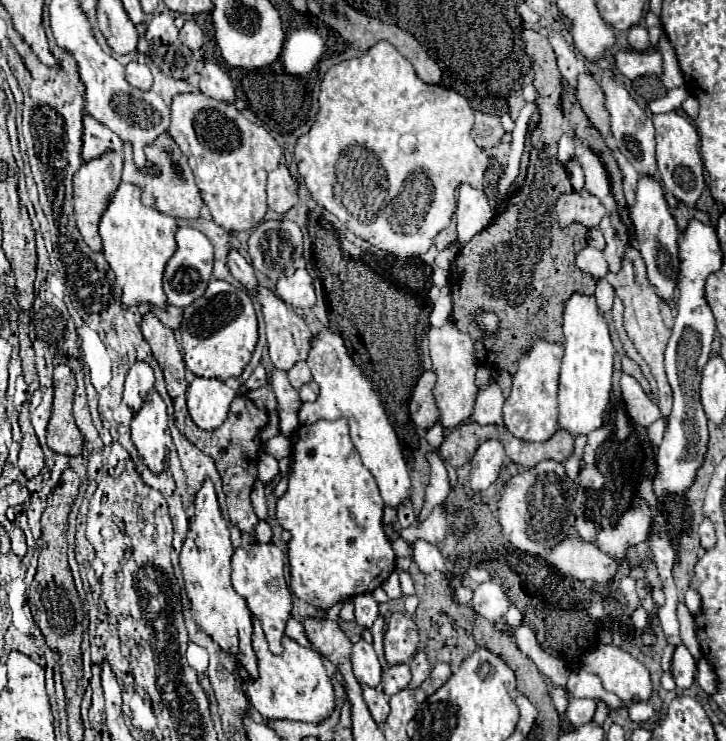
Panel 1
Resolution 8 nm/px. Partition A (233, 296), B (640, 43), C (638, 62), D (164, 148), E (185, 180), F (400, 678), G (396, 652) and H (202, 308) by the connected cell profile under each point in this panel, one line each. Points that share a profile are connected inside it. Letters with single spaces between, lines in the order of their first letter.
A H
B
C
D E
F
G

